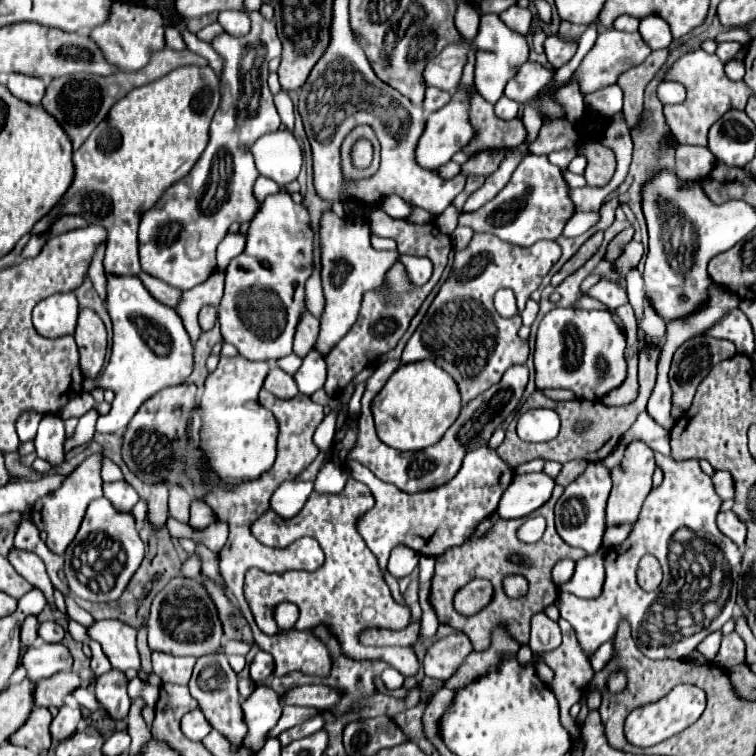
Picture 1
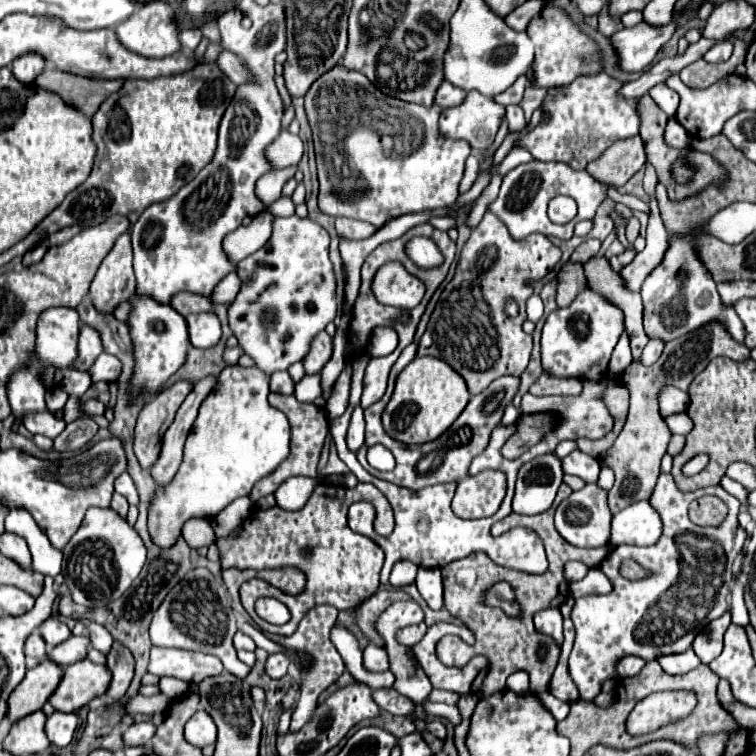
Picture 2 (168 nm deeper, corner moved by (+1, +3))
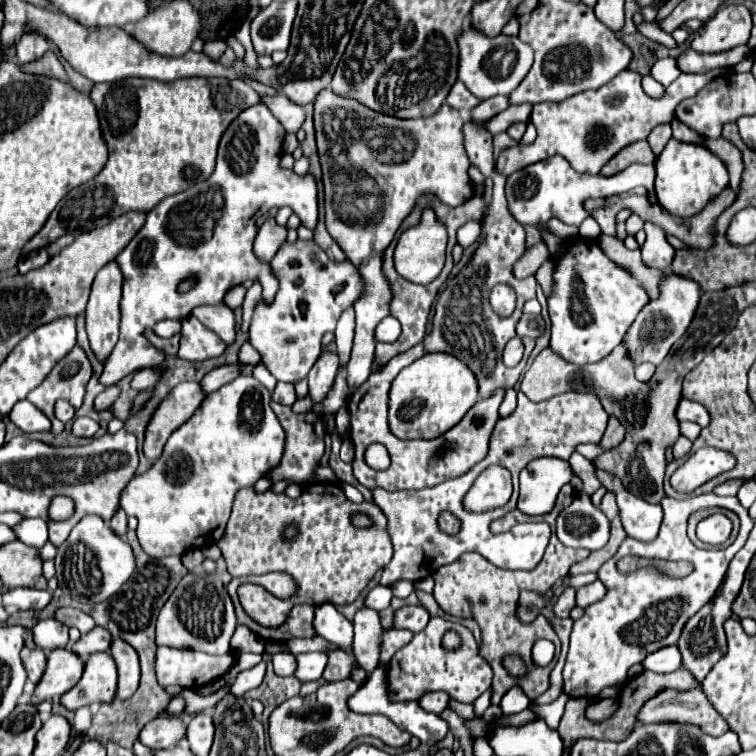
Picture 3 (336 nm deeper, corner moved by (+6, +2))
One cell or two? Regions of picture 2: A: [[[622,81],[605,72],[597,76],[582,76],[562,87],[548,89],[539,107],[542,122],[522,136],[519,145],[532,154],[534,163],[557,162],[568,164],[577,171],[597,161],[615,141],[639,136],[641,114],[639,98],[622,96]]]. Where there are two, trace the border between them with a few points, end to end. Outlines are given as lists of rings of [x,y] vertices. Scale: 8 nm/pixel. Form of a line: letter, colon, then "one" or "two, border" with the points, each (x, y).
A: one

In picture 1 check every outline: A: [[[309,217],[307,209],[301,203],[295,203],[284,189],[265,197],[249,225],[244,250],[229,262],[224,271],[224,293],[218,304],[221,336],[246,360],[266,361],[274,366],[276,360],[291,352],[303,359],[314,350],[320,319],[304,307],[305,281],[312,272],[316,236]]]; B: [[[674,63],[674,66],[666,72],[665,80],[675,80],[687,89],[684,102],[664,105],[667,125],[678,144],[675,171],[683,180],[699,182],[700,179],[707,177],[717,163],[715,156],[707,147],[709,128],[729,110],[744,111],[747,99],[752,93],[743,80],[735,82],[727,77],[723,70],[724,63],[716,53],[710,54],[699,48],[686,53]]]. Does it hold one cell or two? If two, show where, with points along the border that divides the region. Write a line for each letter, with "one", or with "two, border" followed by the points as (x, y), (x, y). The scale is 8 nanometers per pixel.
A: two, border (304, 308), (299, 314), (295, 325), (292, 339), (293, 351)
B: two, border (678, 145), (695, 144), (706, 147)

